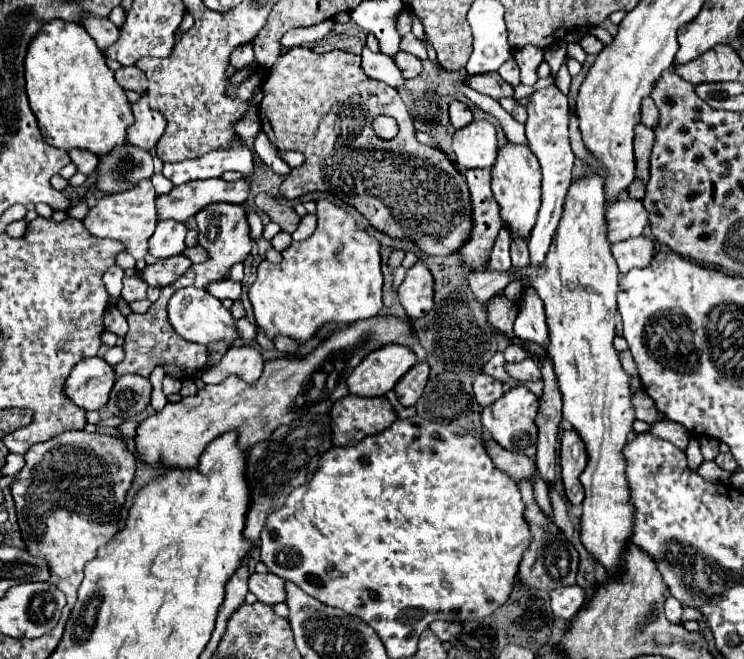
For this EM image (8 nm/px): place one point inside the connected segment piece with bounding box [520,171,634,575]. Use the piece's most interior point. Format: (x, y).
(578, 282)

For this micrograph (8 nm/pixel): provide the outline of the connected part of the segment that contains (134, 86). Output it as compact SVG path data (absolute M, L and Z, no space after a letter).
M122 67L120 71L116 71L116 81L124 89L132 89L138 95L146 93L146 75L138 67Z

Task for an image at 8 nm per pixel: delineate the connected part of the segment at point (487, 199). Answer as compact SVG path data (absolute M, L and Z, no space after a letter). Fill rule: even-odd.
M472 169L466 171L466 181L472 195L472 217L474 217L474 235L466 247L462 247L460 261L472 271L482 269L488 259L496 235L502 227L500 205L494 201L490 191L490 169Z

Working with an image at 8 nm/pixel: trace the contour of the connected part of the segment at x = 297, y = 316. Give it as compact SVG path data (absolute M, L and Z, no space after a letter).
M320 199L316 205L316 231L304 241L292 241L290 247L282 251L282 263L274 265L270 261L262 261L258 265L258 277L248 291L248 297L254 307L256 325L268 339L284 335L294 341L306 343L318 333L318 329L324 323L356 323L360 319L376 317L382 309L382 271L378 253L380 243L366 231L362 231L354 217L348 215L342 207L334 205L332 201Z

